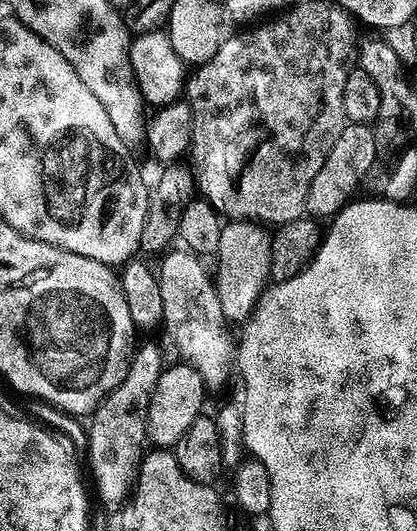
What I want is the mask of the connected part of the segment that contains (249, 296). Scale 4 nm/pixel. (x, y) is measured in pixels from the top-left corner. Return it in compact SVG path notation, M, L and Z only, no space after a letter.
M243 220L227 222L221 231L220 245L216 252L217 259L214 280L217 297L220 298L221 312L229 324L245 324L252 318L259 299L271 282L270 235L259 224Z

